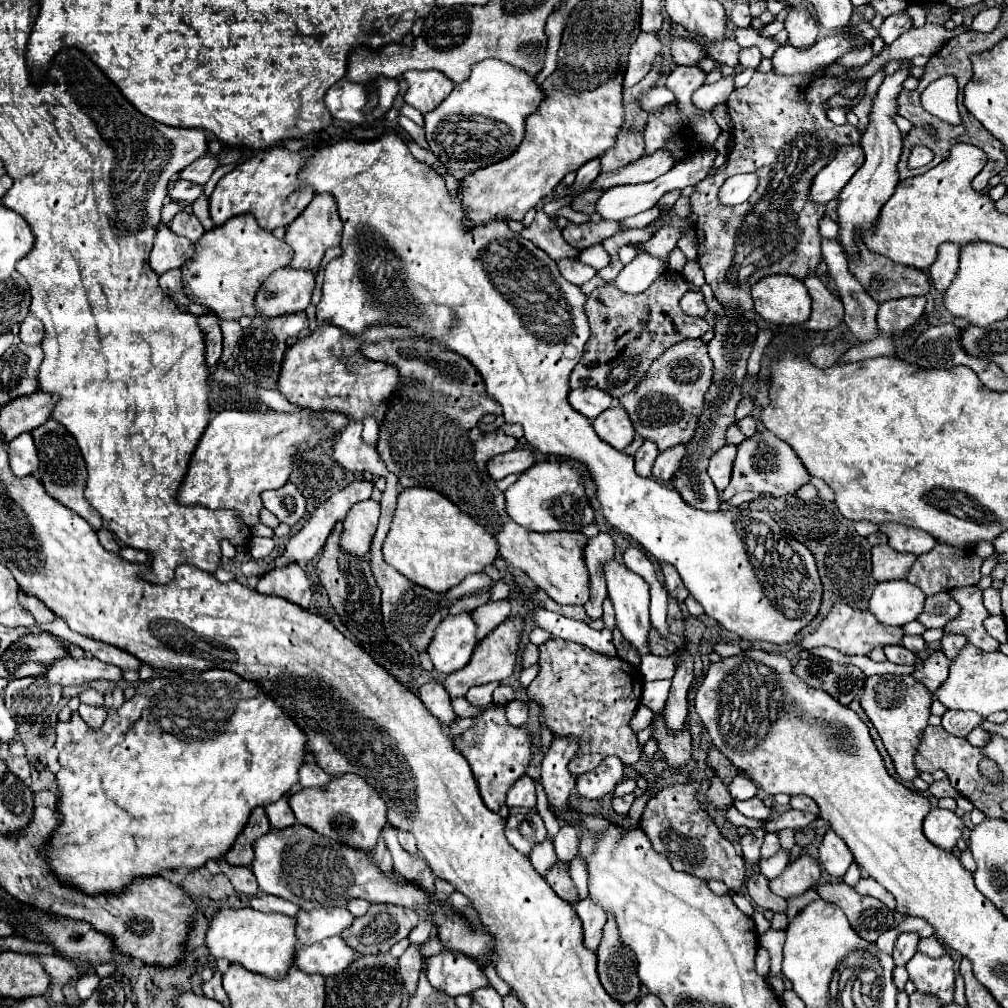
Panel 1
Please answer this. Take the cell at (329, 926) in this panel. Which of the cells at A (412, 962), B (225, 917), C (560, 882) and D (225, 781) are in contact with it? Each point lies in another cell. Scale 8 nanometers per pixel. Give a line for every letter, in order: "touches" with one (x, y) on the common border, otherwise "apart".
A: apart
B: touches (295, 931)
C: apart
D: apart

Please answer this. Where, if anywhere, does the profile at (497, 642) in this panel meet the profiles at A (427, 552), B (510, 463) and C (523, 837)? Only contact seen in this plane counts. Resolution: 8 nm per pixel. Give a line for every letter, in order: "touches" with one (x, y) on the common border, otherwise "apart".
A: apart
B: apart
C: apart

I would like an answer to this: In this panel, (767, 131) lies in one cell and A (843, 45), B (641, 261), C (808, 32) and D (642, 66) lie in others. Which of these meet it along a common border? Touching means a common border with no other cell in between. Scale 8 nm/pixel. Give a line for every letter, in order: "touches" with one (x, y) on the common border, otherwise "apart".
A: touches (801, 73)
B: apart
C: apart
D: apart

